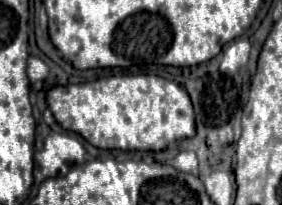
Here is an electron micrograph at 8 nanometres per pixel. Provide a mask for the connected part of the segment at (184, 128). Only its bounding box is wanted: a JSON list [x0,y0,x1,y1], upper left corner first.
[47,74,197,152]

